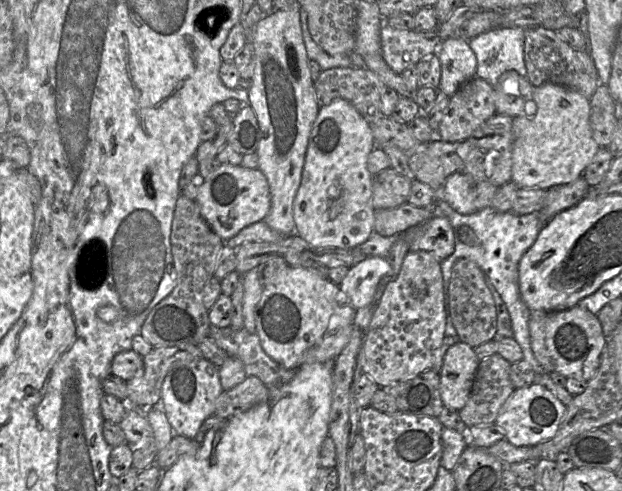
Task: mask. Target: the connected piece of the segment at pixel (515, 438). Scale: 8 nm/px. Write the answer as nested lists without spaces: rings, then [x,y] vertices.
[[[533,383],[528,387],[518,388],[508,397],[501,407],[495,424],[510,444],[535,446],[552,439],[557,433],[567,406],[559,401],[545,386]]]

